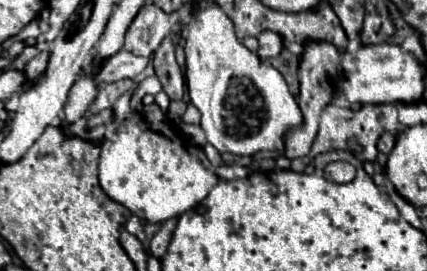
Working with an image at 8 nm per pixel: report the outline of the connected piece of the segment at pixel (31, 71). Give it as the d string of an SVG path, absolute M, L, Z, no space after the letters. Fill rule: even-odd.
M40 52L36 58L32 58L26 66L24 66L24 76L26 76L26 80L28 82L32 82L32 80L36 80L38 78L38 74L42 74L42 70L46 68L46 62L48 62L48 52Z

